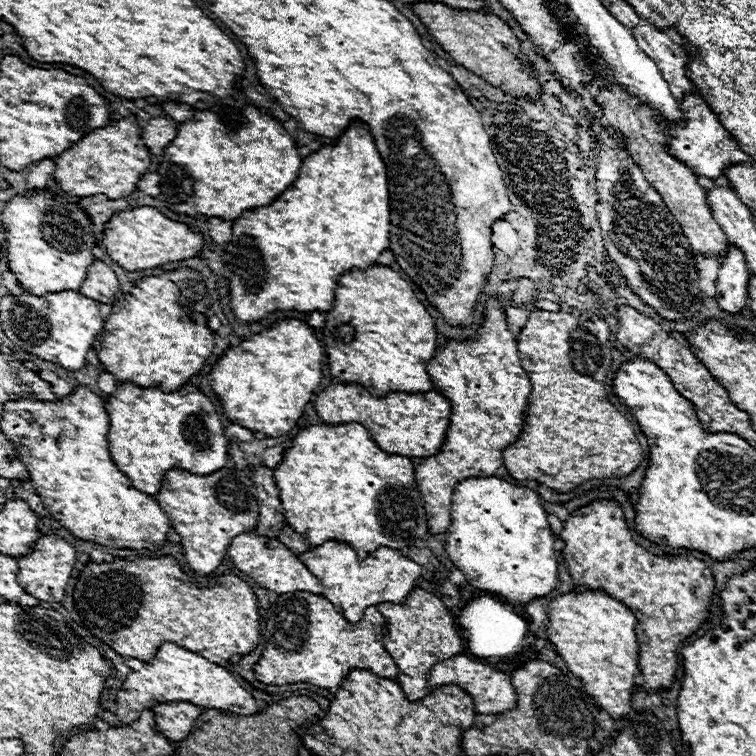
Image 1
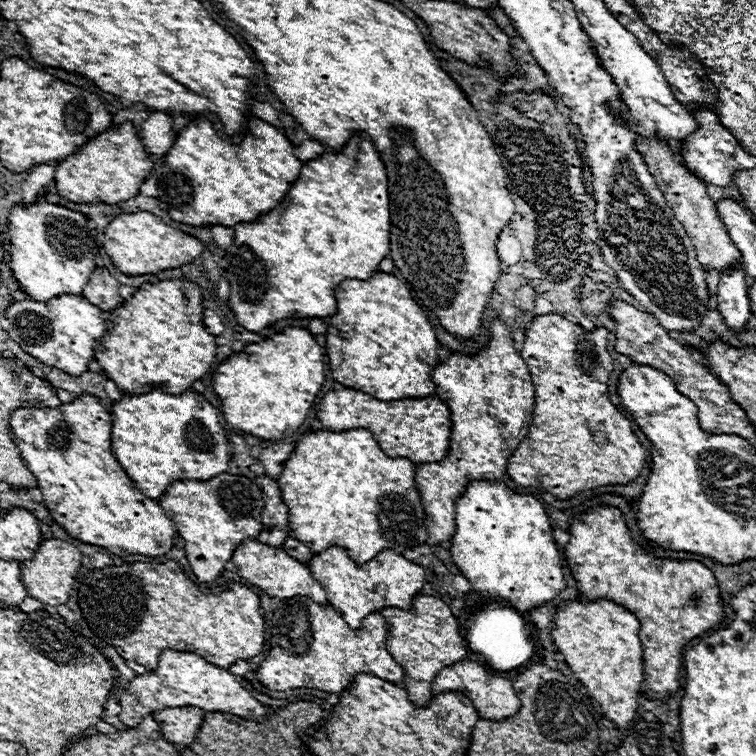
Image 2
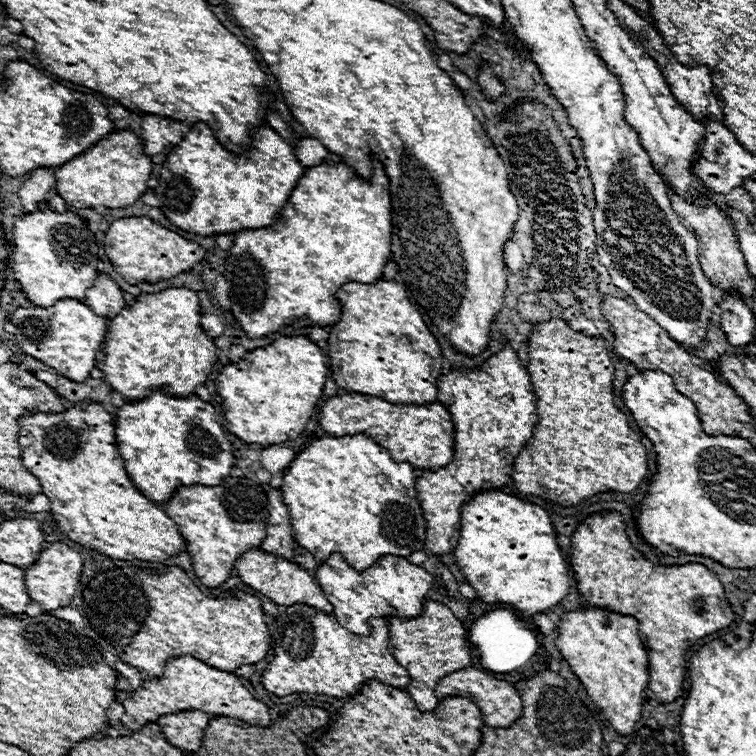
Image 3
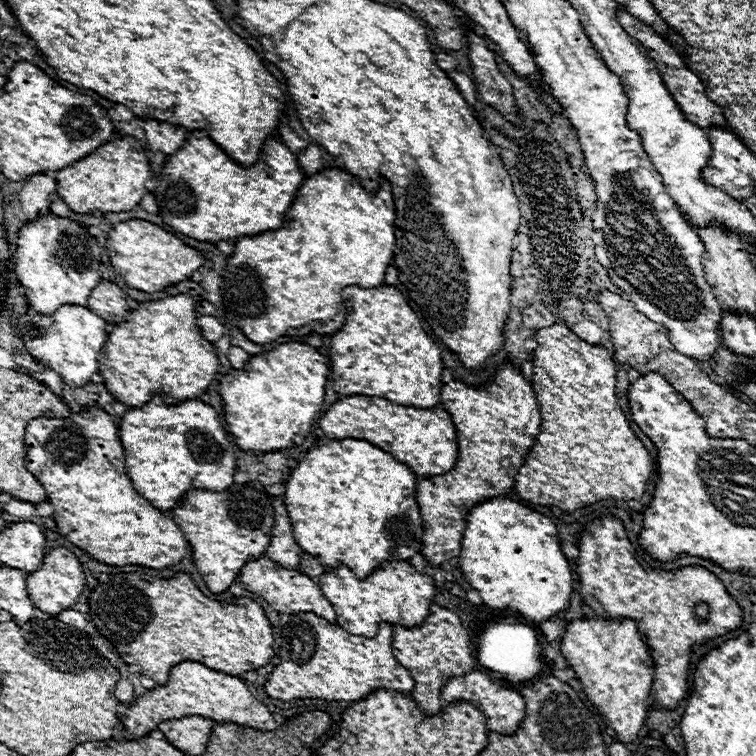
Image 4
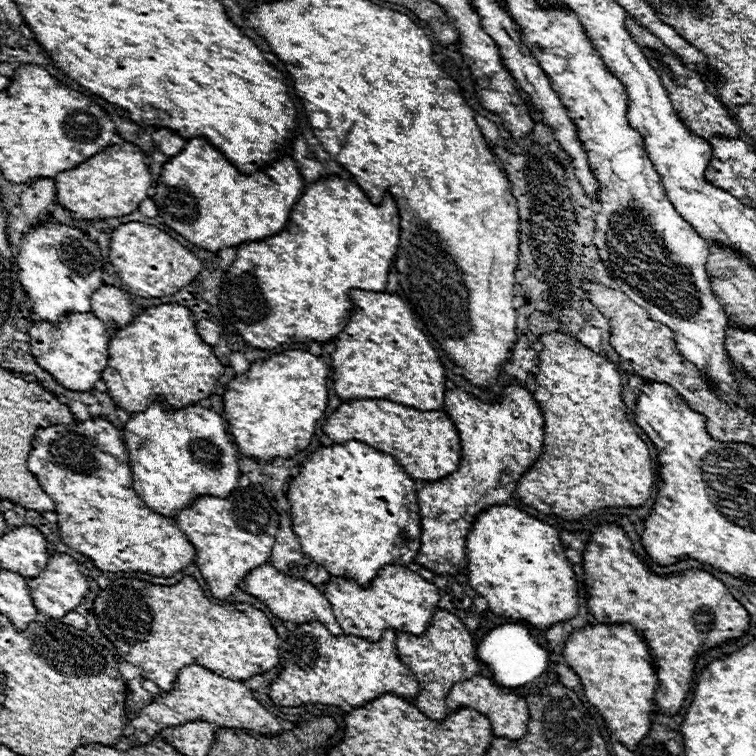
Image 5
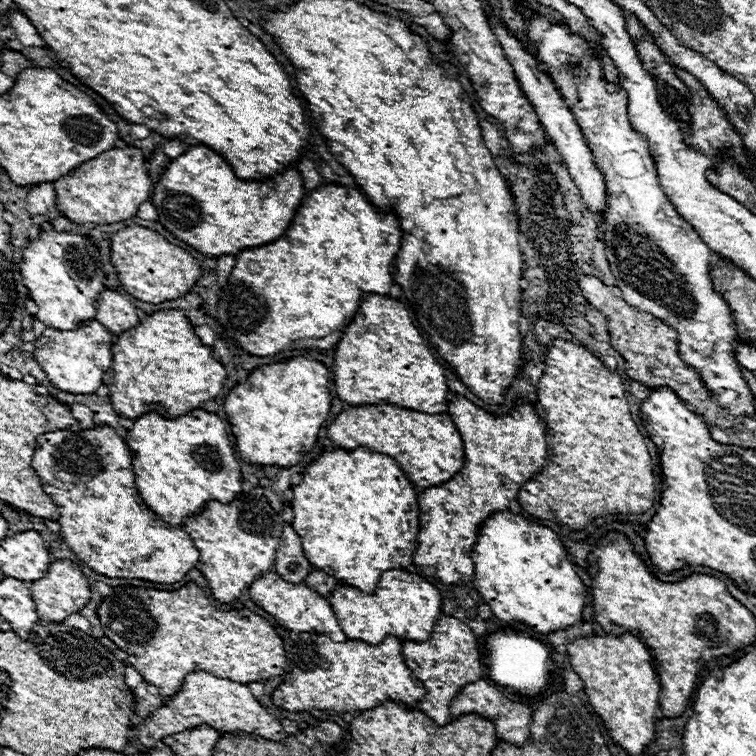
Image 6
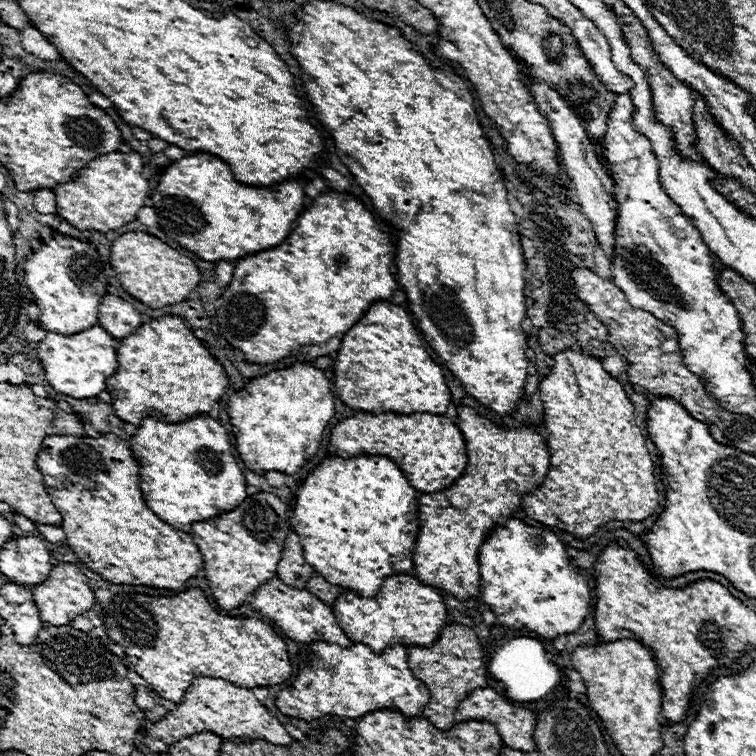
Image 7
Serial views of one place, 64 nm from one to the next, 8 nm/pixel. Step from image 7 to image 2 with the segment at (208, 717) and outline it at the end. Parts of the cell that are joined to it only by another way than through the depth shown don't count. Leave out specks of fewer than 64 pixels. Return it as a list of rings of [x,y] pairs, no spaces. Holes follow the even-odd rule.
[[[170,648],[162,652],[156,670],[146,670],[144,674],[138,674],[126,686],[126,692],[122,692],[120,696],[120,706],[120,720],[128,728],[136,726],[146,714],[154,714],[156,710],[168,706],[198,706],[206,712],[228,712],[248,720],[266,718],[266,708],[256,698],[252,698],[250,692],[242,688],[228,670],[206,662],[198,654],[176,652]]]

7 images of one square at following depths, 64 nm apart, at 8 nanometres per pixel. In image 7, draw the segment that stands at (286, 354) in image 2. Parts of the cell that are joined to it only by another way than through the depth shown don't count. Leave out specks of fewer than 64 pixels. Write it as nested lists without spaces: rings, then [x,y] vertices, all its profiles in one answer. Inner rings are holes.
[[[296,362],[290,368],[252,378],[248,386],[230,396],[226,410],[238,440],[236,452],[246,468],[292,474],[306,462],[306,450],[318,448],[322,432],[334,416],[334,396],[324,370],[306,362]]]

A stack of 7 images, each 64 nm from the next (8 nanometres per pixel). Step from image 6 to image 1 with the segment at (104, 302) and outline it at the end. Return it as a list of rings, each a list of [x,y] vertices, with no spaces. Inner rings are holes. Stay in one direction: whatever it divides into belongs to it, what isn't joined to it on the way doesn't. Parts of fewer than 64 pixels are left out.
[[[94,260],[92,266],[88,266],[86,270],[86,278],[80,286],[80,292],[98,302],[114,302],[118,292],[116,274],[102,260]]]

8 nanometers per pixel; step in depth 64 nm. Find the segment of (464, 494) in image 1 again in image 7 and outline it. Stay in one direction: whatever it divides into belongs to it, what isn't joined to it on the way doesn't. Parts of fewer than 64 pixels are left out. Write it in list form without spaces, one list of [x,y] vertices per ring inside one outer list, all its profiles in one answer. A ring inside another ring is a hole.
[[[508,518],[504,526],[494,526],[478,548],[480,566],[480,596],[496,614],[498,622],[508,628],[526,628],[542,638],[556,638],[580,628],[590,608],[590,588],[586,580],[570,564],[564,544],[548,530],[532,528],[518,518]]]

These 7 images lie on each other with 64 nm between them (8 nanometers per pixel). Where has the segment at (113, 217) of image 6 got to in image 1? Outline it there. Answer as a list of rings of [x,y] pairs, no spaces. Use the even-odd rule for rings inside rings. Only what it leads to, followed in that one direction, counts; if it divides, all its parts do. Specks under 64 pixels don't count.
[[[128,116],[114,122],[112,126],[92,130],[82,140],[78,140],[70,150],[56,156],[54,162],[54,180],[64,192],[72,196],[106,194],[108,198],[122,198],[136,188],[140,176],[148,170],[150,150],[142,142],[138,118]]]

